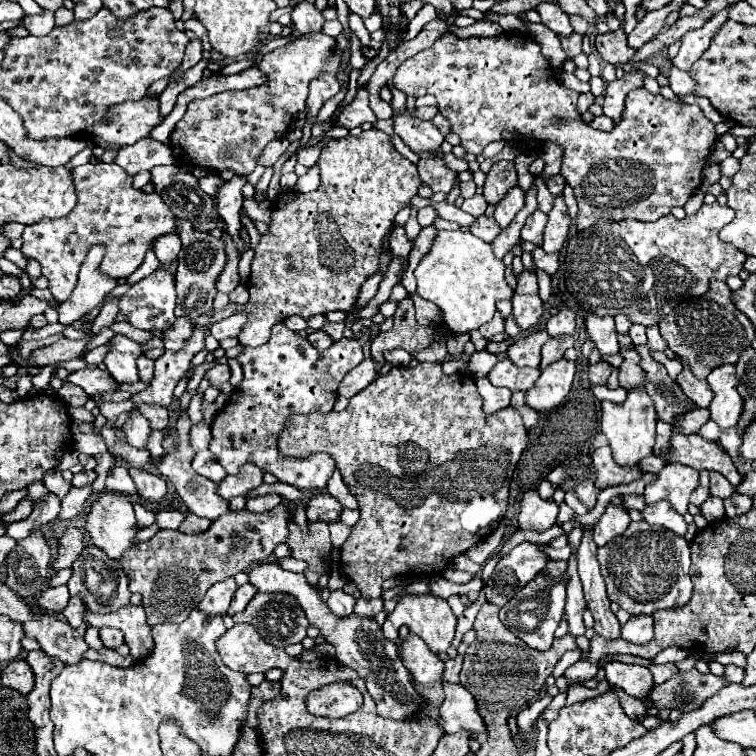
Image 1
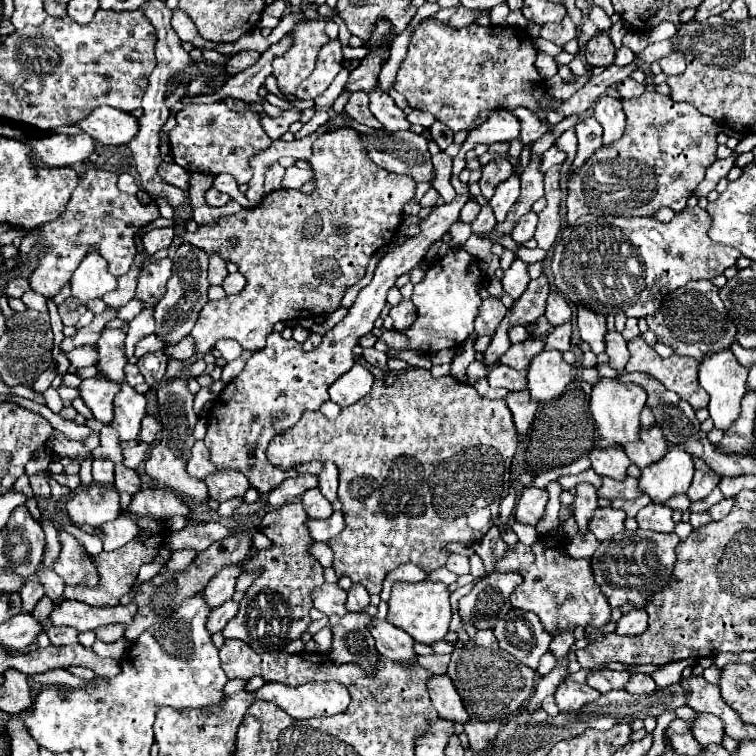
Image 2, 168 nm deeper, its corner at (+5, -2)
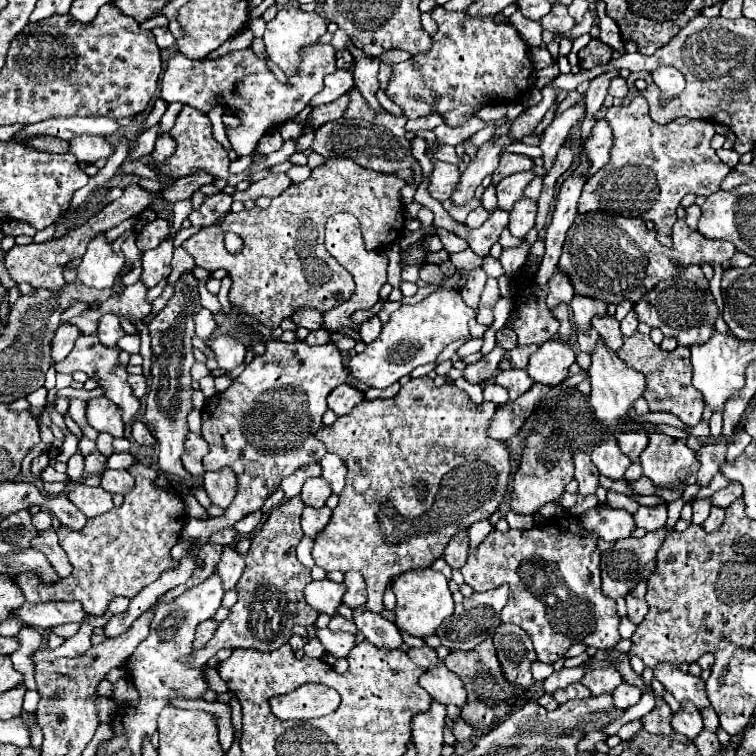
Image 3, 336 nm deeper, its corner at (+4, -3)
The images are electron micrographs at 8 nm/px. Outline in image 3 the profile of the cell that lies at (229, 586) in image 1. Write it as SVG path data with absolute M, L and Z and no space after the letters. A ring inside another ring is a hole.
M230 545L224 547L222 559L218 563L218 575L224 583L224 591L230 591L236 587L242 571L244 571L244 557L240 553L236 553Z

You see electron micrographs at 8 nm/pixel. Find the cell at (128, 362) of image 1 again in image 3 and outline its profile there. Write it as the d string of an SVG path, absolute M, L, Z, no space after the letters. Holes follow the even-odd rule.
M104 315L100 319L100 325L98 325L98 337L100 337L100 343L106 345L106 347L116 347L118 345L118 339L124 337L124 329L120 327L120 321L116 315Z

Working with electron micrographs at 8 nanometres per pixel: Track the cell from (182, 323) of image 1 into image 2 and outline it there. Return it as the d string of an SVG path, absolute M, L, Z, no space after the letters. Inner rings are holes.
M149 334L149 336L145 336L145 338L139 340L139 344L137 344L137 348L135 348L135 356L141 358L143 354L147 354L147 352L157 352L157 350L163 350L163 342L161 342L155 334Z

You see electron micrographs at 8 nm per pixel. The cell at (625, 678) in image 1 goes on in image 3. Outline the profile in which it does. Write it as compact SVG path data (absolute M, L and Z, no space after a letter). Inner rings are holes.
M594 669L588 671L582 679L582 685L586 685L594 697L602 693L612 693L622 683L622 675L616 669Z

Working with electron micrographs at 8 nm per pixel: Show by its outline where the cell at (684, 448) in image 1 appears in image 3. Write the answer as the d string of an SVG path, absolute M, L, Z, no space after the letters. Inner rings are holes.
M630 431L630 433L620 433L618 435L620 449L624 455L632 459L632 463L640 463L640 453L648 447L648 433L646 431Z

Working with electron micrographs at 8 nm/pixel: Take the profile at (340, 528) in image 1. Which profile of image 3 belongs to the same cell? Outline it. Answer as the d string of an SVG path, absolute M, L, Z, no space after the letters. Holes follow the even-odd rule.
M304 507L304 511L302 511L302 531L304 531L304 535L314 539L328 525L330 517L332 517L332 511L328 507L322 507L320 511L316 511L312 507Z

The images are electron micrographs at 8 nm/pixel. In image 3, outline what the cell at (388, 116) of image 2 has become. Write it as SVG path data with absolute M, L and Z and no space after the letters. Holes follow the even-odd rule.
M354 45L348 47L350 53L354 55L354 67L352 67L352 75L354 75L354 83L358 87L358 91L362 93L362 97L368 101L368 105L374 109L374 111L386 111L376 93L380 89L380 83L378 83L378 61L374 59L368 59L360 49L356 49Z

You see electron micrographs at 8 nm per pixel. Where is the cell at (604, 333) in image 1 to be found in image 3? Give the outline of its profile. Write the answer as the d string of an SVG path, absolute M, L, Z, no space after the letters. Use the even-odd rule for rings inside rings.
M576 295L570 303L570 309L572 309L572 315L574 315L574 325L582 333L588 333L590 327L592 327L590 325L592 317L602 317L606 313L606 303L602 303L598 299Z

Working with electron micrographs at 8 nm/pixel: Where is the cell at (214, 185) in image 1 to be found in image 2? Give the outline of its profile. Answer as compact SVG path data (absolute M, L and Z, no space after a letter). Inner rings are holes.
M161 162L161 166L157 168L157 174L163 182L177 186L181 190L187 190L187 182L189 182L189 172L185 172L181 166L177 164L169 164L169 162Z

